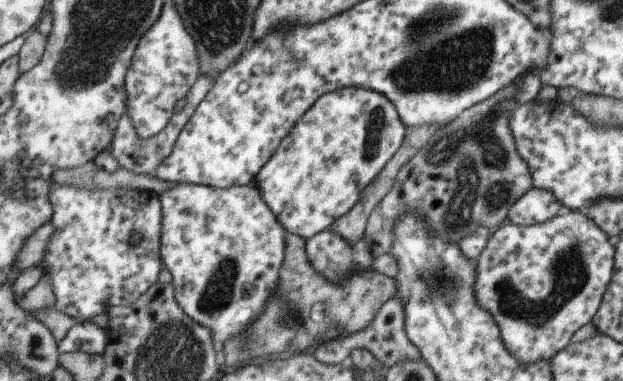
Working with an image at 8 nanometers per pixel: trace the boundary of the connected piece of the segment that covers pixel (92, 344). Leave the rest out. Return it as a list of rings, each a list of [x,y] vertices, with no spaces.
[[[89,321],[80,322],[72,327],[58,343],[60,353],[83,352],[89,355],[103,353],[108,338],[105,332]]]

